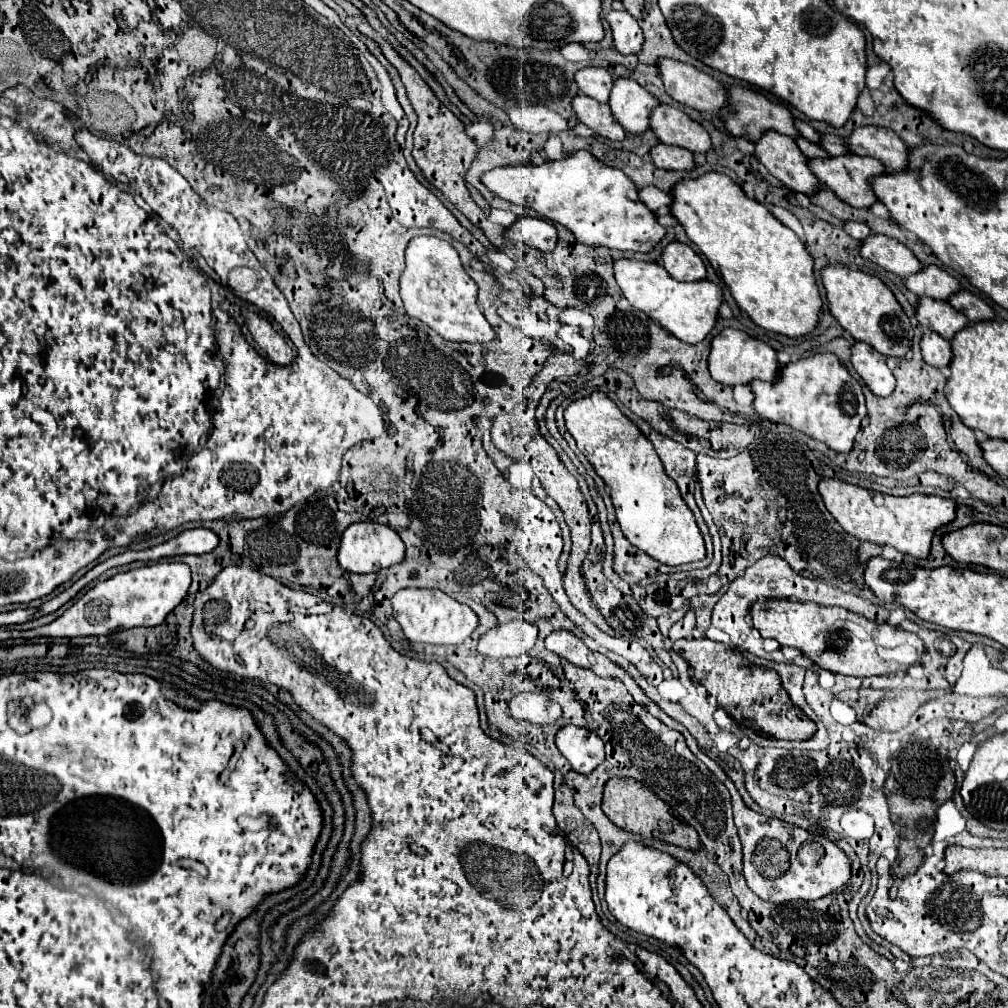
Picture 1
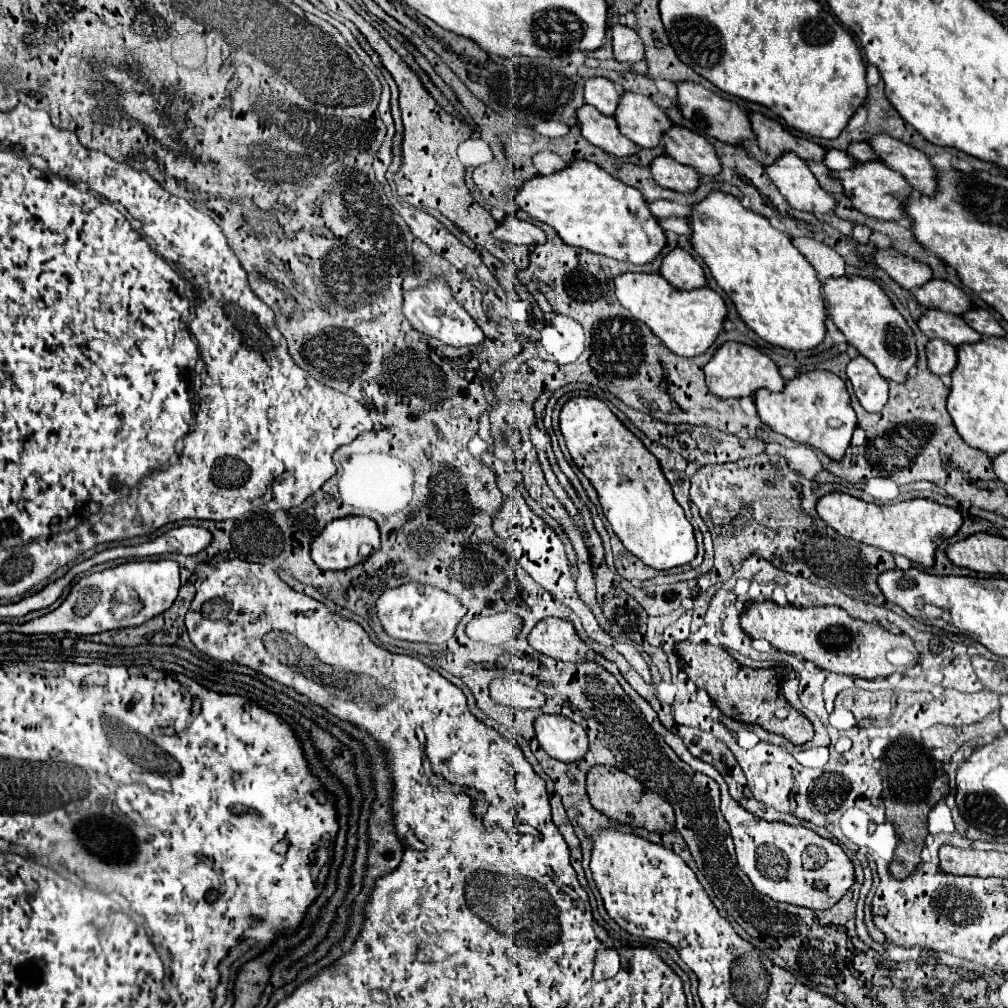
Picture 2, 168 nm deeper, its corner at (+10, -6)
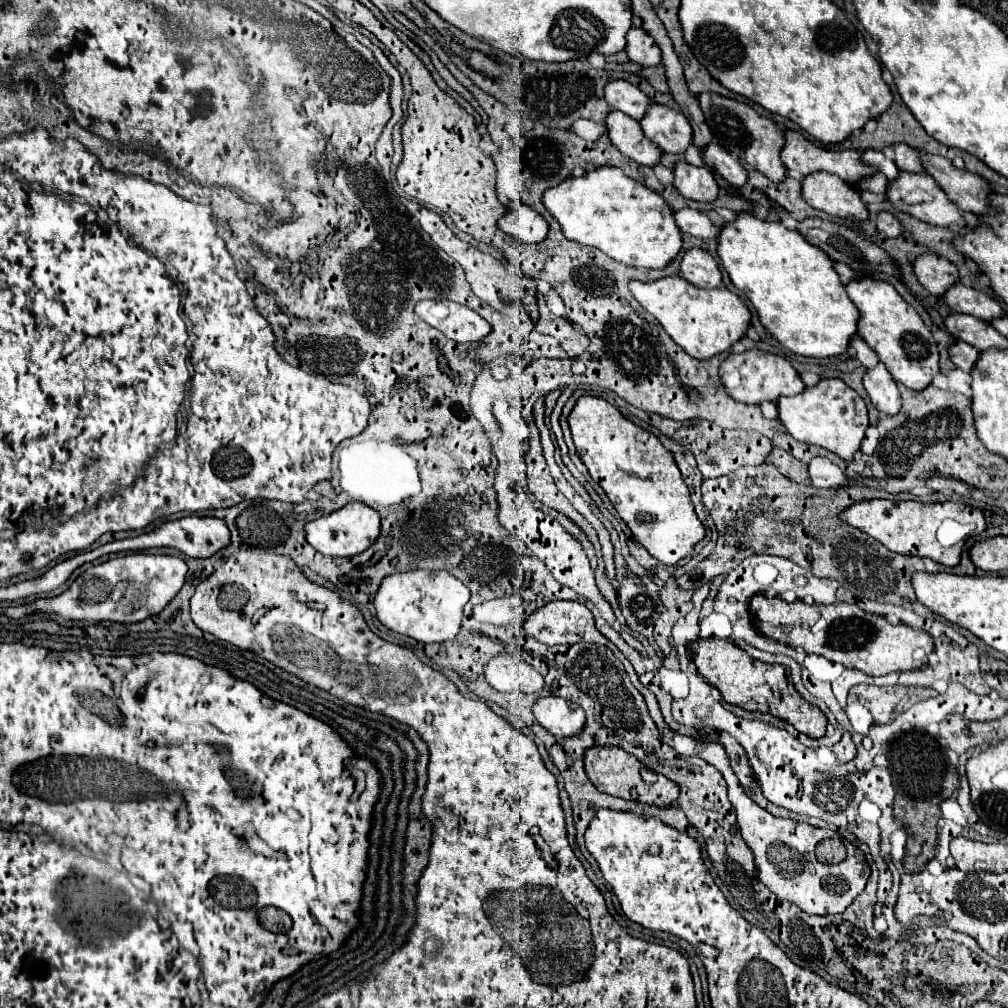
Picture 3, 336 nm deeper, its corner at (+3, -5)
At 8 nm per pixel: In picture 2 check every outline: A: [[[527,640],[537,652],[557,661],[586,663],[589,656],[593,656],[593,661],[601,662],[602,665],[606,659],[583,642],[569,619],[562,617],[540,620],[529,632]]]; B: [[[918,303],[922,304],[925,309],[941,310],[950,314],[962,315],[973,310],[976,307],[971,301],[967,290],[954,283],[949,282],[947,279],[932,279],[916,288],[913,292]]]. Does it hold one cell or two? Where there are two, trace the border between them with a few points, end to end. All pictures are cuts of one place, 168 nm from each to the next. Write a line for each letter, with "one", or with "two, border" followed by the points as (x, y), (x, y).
A: one
B: one

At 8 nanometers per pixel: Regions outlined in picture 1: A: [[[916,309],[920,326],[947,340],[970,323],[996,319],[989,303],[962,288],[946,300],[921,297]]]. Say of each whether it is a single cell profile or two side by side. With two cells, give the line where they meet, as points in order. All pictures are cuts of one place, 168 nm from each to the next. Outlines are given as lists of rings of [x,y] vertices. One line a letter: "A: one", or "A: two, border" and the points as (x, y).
A: two, border (945, 301), (960, 311), (969, 323)

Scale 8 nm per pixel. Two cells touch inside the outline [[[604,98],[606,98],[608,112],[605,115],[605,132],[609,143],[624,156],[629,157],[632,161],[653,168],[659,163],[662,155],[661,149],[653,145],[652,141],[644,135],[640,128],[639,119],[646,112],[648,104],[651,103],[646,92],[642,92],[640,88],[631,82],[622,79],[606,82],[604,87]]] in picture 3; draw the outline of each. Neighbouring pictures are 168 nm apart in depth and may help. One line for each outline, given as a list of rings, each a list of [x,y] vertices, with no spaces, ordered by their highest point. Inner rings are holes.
[[[622,79],[606,82],[604,87],[608,109],[618,110],[632,119],[639,120],[651,103],[646,92],[631,82]]]
[[[608,109],[603,125],[609,143],[622,155],[651,169],[659,163],[663,152],[644,135],[639,120],[621,111]]]

